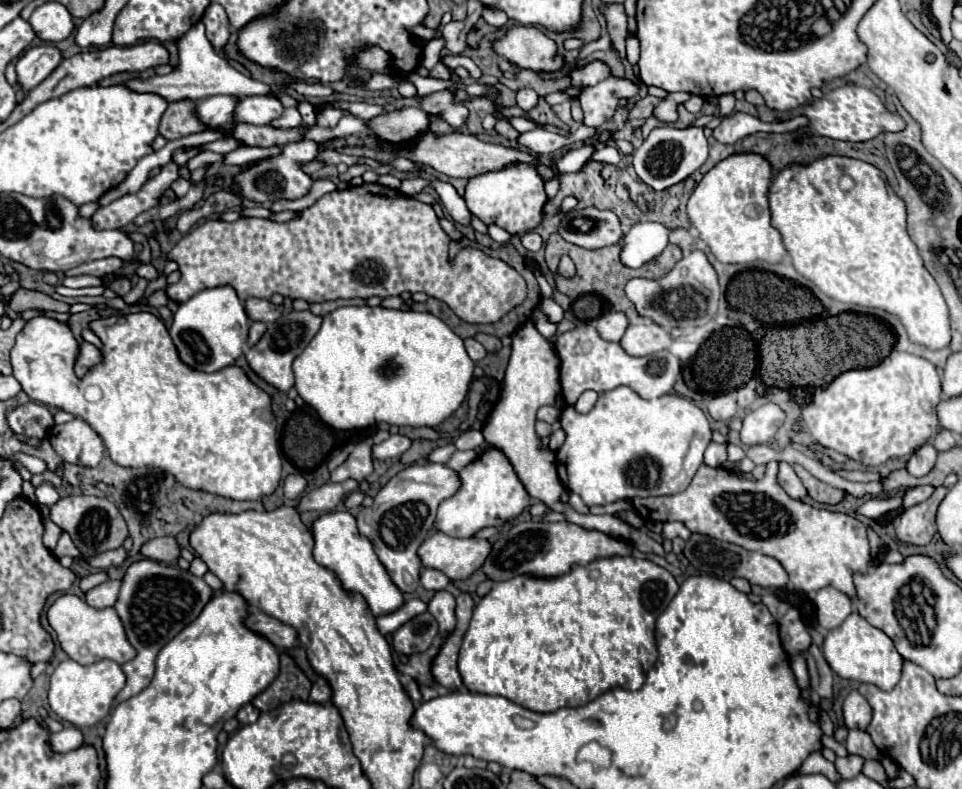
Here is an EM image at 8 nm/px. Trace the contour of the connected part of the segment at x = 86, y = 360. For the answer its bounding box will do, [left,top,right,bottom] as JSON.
[75,343,101,377]

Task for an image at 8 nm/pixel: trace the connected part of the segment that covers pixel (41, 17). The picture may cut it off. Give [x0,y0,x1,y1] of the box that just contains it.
[29,3,73,43]

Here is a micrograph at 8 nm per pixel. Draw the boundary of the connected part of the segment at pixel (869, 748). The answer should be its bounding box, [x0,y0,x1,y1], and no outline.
[845,729,881,759]

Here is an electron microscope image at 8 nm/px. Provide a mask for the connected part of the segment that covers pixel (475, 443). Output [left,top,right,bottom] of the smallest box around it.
[455,429,485,451]

